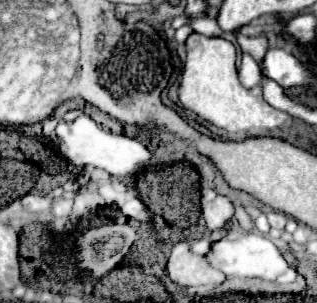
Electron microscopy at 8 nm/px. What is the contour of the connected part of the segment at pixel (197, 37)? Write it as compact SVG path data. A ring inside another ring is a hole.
M191 32L187 42L187 58L181 72L181 82L177 88L183 108L193 110L197 116L205 118L213 126L223 130L223 140L243 141L248 137L262 137L265 130L281 126L289 116L277 116L261 94L261 88L245 90L237 78L235 66L235 46L225 38L209 38L199 32Z

